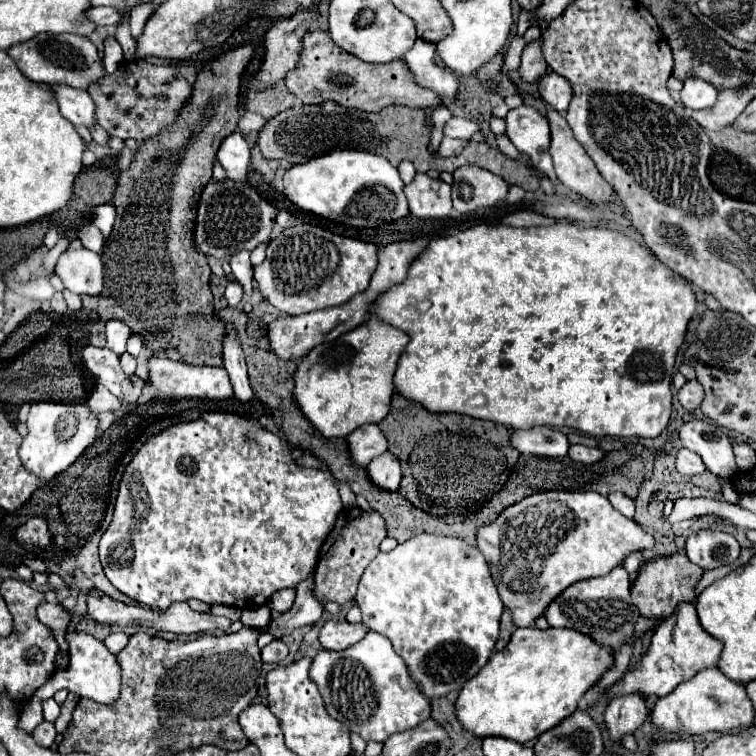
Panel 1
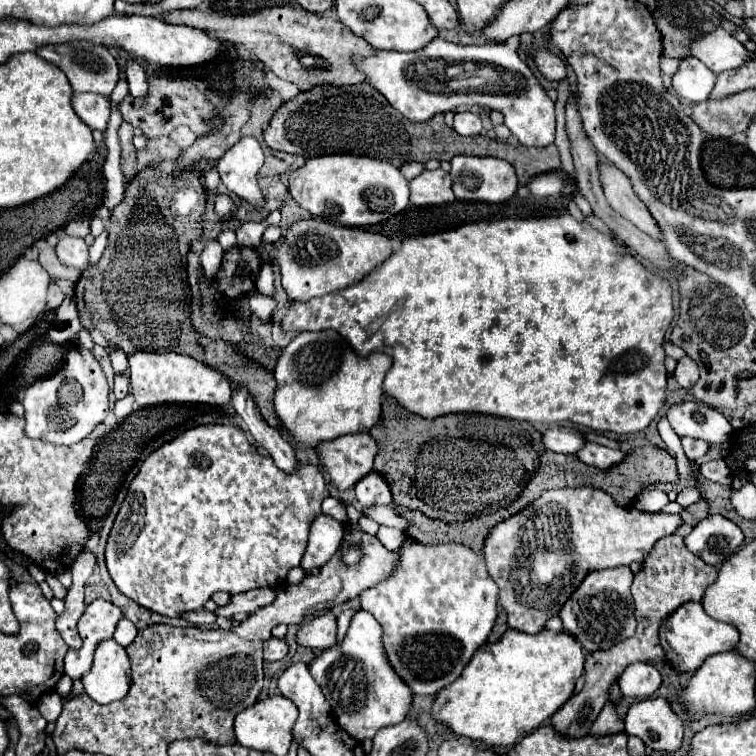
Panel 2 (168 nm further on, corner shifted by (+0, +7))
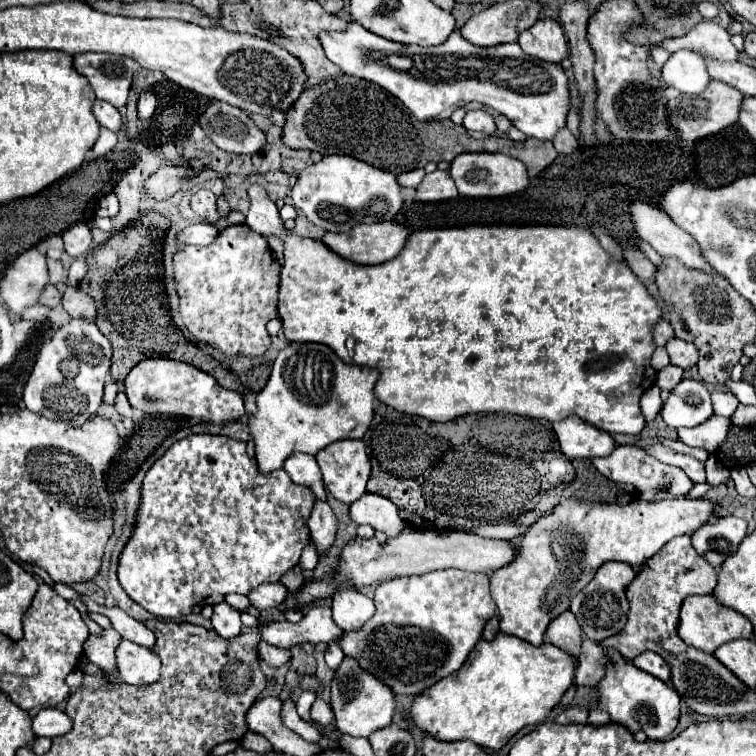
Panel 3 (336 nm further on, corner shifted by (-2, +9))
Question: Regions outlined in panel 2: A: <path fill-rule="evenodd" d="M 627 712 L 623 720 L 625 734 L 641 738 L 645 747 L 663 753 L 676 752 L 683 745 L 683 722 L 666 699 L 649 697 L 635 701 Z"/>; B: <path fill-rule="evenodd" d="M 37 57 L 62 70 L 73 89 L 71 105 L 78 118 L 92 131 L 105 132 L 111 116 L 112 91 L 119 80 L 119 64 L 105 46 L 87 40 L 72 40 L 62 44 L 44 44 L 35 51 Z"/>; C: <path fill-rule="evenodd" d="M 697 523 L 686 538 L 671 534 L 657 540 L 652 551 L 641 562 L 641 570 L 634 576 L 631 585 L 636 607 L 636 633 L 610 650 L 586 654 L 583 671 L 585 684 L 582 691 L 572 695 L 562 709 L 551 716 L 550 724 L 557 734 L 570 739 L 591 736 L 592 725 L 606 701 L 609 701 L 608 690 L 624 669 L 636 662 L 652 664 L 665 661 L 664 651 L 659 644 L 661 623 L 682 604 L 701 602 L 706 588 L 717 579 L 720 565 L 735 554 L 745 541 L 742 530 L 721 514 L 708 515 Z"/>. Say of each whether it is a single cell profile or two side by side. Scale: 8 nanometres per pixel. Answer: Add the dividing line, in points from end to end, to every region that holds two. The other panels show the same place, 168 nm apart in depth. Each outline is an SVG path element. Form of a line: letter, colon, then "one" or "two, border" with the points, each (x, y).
A: one
B: two, border (73, 93), (100, 93), (109, 98)
C: two, border (684, 538), (685, 545), (694, 554), (717, 568)

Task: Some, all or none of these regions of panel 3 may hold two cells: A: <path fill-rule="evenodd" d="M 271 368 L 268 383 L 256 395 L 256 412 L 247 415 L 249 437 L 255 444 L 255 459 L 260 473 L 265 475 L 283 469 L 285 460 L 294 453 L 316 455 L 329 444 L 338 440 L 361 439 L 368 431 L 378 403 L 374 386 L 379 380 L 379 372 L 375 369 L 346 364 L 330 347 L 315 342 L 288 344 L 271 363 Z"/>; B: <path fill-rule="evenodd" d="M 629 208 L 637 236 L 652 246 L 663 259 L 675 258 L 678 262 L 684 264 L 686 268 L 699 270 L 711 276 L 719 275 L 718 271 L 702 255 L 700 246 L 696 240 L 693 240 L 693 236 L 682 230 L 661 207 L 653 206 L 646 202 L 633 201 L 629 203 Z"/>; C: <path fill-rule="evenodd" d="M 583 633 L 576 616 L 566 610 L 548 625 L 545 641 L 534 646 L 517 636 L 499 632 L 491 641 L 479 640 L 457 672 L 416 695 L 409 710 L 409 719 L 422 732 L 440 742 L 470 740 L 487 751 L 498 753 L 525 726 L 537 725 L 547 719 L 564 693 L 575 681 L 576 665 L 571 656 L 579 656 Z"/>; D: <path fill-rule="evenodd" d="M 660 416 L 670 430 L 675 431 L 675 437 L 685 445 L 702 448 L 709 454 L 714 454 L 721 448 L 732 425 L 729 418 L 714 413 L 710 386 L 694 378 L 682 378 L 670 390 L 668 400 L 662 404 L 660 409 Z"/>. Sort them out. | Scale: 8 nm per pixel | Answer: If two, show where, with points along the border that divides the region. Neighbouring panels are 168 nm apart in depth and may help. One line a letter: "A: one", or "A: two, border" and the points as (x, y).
A: one
B: one
C: two, border (545, 641), (553, 643), (571, 655)
D: two, border (715, 413), (694, 426), (683, 426), (674, 430)

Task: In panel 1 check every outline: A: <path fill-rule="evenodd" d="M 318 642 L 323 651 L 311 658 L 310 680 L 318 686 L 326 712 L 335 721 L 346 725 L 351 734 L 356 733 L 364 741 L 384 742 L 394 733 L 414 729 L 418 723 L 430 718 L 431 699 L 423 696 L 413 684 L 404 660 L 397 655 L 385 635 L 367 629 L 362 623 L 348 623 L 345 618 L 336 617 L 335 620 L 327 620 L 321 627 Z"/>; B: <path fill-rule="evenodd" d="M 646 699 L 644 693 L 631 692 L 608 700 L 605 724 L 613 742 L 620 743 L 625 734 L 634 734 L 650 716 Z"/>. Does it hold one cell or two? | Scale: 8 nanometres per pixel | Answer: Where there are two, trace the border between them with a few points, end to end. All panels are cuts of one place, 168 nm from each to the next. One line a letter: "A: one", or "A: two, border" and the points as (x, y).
A: two, border (369, 630), (360, 640), (342, 650), (323, 650)
B: one

